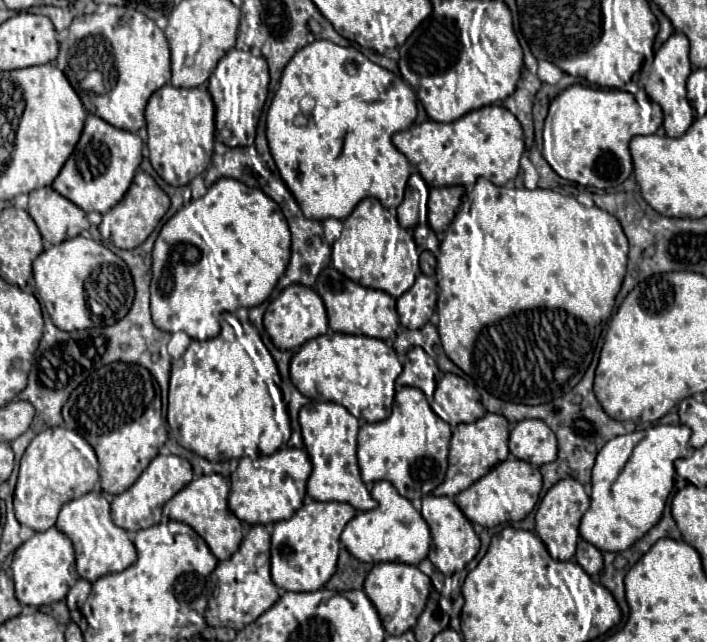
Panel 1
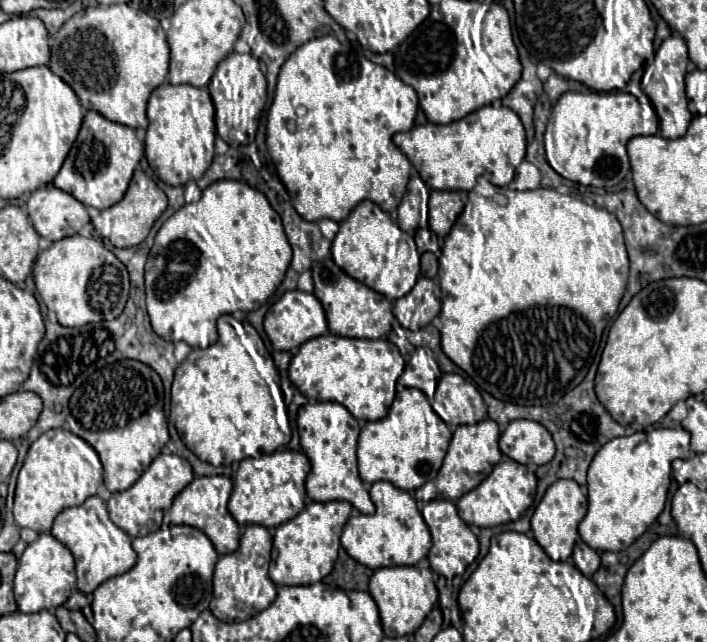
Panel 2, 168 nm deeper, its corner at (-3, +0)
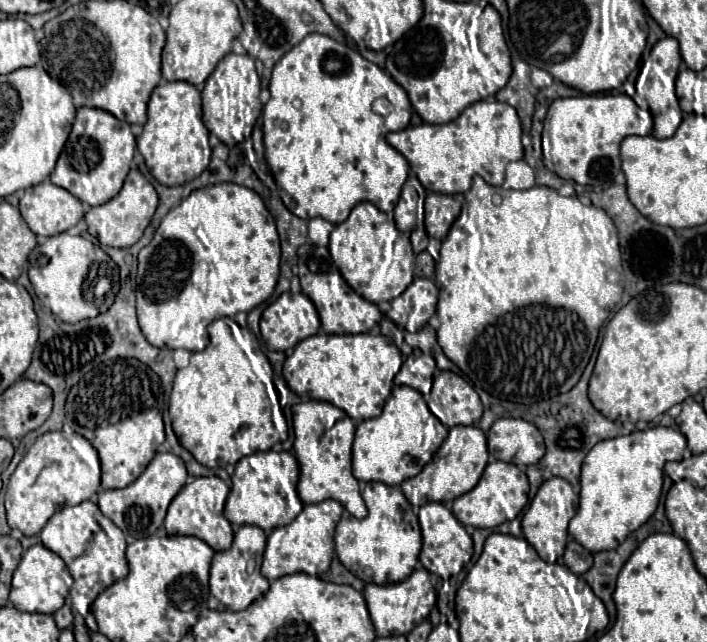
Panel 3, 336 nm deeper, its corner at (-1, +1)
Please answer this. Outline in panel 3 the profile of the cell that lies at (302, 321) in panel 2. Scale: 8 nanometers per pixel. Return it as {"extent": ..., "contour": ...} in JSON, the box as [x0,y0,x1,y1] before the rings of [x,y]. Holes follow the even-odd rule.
{"extent":[260,293,320,351],"contour":[[[282,293],[260,319],[262,339],[270,351],[288,351],[302,339],[316,335],[320,327],[316,307],[304,293]]]}

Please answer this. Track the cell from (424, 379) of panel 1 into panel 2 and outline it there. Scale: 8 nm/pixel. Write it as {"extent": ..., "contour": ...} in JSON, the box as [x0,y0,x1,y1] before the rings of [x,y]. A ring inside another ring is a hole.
{"extent":[400,348,442,400],"contour":[[[416,348],[416,352],[410,356],[404,374],[400,376],[400,384],[406,388],[418,388],[422,390],[430,400],[436,390],[436,382],[440,379],[442,372],[430,352],[425,348]]]}

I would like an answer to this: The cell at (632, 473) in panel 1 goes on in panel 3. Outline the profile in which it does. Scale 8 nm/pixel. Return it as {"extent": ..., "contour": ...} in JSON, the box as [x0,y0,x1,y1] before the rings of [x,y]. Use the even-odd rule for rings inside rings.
{"extent":[570,427,686,553],"contour":[[[650,427],[646,431],[634,431],[630,435],[598,443],[582,465],[582,495],[578,513],[570,521],[570,535],[592,553],[616,549],[618,543],[622,543],[630,533],[634,533],[654,515],[662,491],[664,465],[672,459],[683,459],[686,446],[686,437],[672,427]],[[628,483],[632,485],[628,487]]]}

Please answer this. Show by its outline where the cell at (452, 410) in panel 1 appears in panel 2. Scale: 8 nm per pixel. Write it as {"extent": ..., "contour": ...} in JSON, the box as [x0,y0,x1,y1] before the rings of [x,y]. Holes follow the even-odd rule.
{"extent":[432,374,486,428],"contour":[[[460,374],[440,376],[432,408],[452,428],[460,424],[476,424],[486,418],[486,404],[480,392]]]}

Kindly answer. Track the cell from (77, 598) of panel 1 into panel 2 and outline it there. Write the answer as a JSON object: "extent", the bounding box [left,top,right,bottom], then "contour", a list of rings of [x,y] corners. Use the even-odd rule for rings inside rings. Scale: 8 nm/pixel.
{"extent":[64,592,88,610],"contour":[[[74,592],[74,594],[64,602],[64,606],[66,606],[68,610],[82,610],[86,604],[88,604],[88,598],[86,598],[84,594],[80,594],[80,592]]]}

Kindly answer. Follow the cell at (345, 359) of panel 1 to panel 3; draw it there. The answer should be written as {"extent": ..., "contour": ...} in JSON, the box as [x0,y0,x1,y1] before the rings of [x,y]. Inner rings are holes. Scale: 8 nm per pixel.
{"extent":[284,333,402,421],"contour":[[[318,333],[300,341],[284,363],[288,387],[304,397],[336,405],[354,421],[380,415],[384,401],[390,397],[392,381],[402,367],[402,353],[390,337],[384,335],[328,335]]]}

